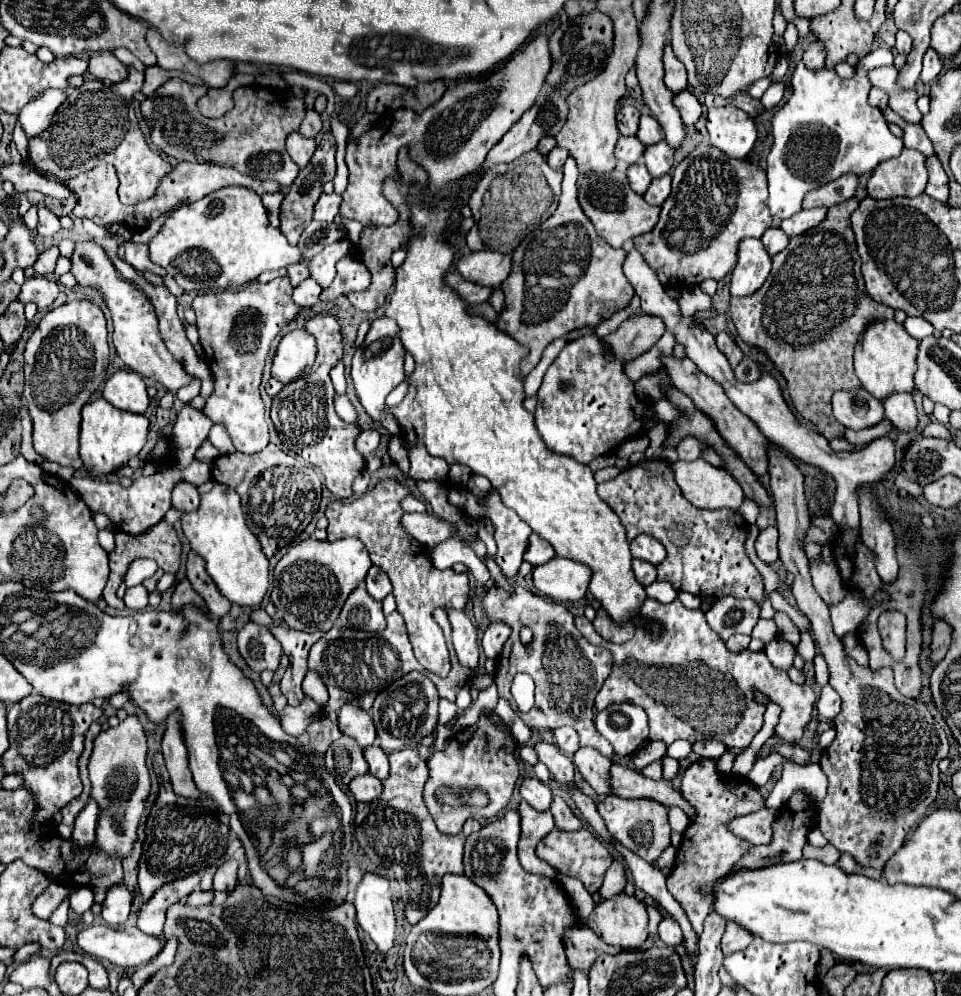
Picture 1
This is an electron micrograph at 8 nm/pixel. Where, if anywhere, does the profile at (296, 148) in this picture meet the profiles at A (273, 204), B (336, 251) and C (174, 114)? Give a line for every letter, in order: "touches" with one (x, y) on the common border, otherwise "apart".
A: apart
B: apart
C: touches (288, 153)

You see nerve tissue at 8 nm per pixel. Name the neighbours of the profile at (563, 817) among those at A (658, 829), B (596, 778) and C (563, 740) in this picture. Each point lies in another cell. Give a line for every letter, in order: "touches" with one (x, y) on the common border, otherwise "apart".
A: apart
B: apart
C: apart

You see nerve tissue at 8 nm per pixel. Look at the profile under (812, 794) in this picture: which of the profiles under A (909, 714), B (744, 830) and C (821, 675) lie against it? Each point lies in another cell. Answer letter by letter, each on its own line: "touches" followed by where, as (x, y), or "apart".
A: touches (827, 783)
B: touches (773, 808)
C: apart

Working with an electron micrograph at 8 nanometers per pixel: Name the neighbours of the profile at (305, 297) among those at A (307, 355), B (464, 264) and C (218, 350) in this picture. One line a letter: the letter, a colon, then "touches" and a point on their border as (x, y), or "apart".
A: apart
B: apart
C: touches (294, 301)

